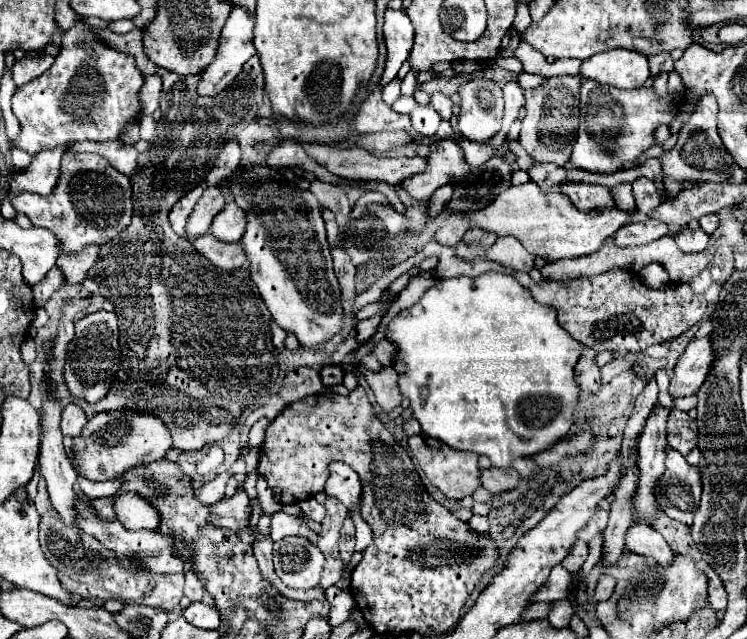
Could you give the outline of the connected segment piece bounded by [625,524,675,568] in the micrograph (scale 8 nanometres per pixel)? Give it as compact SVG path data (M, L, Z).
M645 524L631 526L625 536L625 544L629 552L655 558L657 564L663 568L673 564L673 558L675 558L673 550L665 542L665 538L651 526L645 526Z

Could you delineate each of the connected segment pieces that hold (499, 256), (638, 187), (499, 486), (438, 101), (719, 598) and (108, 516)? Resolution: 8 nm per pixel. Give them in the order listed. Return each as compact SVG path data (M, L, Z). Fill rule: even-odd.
M511 236L497 238L497 242L487 250L487 258L521 272L531 272L535 268L533 256Z
M637 178L633 182L633 196L635 196L635 202L637 202L637 212L641 214L651 214L661 202L667 200L667 192L663 194L657 184L649 178Z
M501 468L481 470L481 484L483 484L483 488L487 488L489 494L493 494L493 496L517 488L519 478L521 478L521 476L519 476L519 472L517 472L515 468L509 468L509 470L501 470Z
M441 92L431 94L431 106L439 112L439 116L443 120L451 120L451 116L453 116L453 102L445 94L441 94Z
M713 568L705 570L707 578L709 578L709 606L713 610L721 610L727 606L727 594L725 594L725 586L721 582L721 578L717 576L717 572Z
M119 494L109 496L109 498L91 498L89 506L93 508L93 512L99 520L115 520L115 500L117 498L119 498Z

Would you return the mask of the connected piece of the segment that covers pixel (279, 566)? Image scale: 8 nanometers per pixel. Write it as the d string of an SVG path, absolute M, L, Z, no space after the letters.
M287 536L273 544L275 572L289 588L319 586L325 554L303 536Z

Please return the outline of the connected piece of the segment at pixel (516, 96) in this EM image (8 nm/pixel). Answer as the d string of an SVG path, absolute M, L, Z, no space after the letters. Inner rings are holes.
M509 80L509 82L503 86L503 92L505 92L505 116L503 116L501 134L497 134L497 138L493 138L493 142L489 142L491 146L499 146L499 148L503 148L503 144L505 144L505 134L507 134L509 126L517 120L519 110L521 110L523 104L525 104L523 88L519 86L517 80Z

